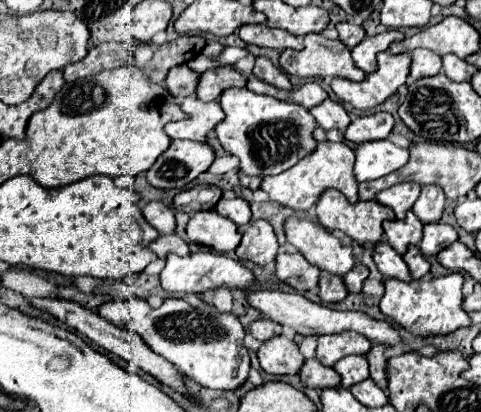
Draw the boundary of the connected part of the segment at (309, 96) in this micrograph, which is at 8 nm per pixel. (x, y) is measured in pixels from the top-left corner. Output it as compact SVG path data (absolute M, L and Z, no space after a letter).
M256 78L256 94L268 94L268 96L274 96L274 98L278 98L278 100L296 102L296 104L308 108L308 110L328 98L328 94L322 90L322 86L320 86L318 82L306 82L302 88L286 92L286 90L274 88L272 84L264 84L264 82L258 80L258 78Z

